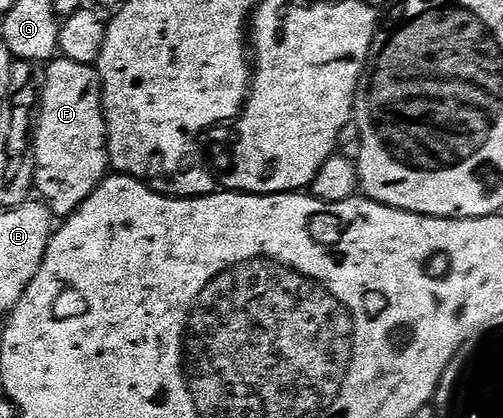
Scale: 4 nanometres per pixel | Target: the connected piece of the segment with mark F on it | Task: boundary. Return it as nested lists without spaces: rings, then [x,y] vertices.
[[[56,58],[44,68],[44,90],[40,93],[40,106],[36,117],[36,126],[32,138],[32,152],[36,155],[36,178],[34,181],[35,191],[38,193],[39,199],[48,205],[48,209],[52,211],[53,217],[67,218],[73,212],[77,212],[82,206],[82,202],[86,202],[86,198],[90,198],[90,194],[94,194],[94,190],[104,181],[105,176],[110,172],[110,161],[108,158],[108,127],[104,121],[104,88],[100,84],[99,71],[91,64],[83,64],[82,62],[70,62],[63,58]]]

